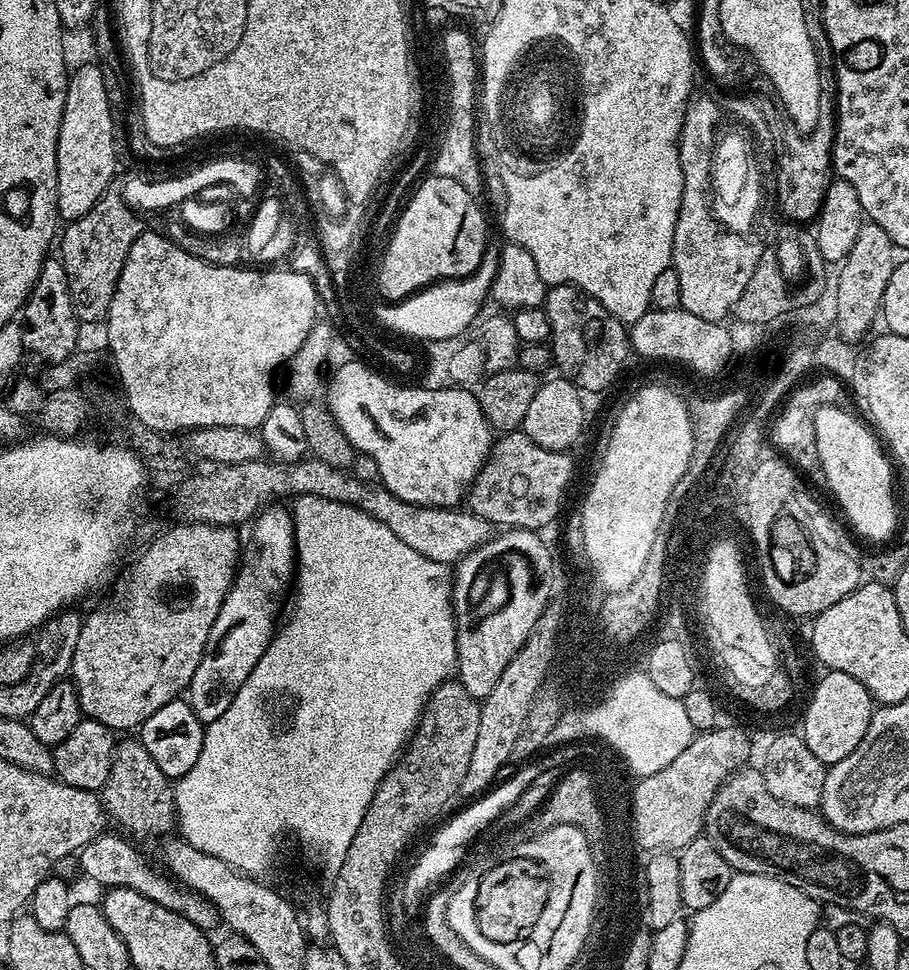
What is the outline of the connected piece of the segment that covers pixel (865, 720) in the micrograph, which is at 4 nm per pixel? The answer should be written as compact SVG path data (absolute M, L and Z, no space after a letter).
M831 670L823 674L825 676L817 683L815 682L812 688L816 694L812 706L802 715L802 721L804 721L802 735L812 753L817 755L825 766L831 766L842 762L842 758L846 758L846 754L850 754L850 750L854 750L854 746L862 742L870 726L874 701L872 695L866 690L866 686L858 682L858 678Z

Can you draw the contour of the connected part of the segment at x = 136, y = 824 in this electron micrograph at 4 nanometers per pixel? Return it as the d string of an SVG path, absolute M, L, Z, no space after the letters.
M132 738L132 740L121 739L116 747L113 748L110 774L106 778L102 789L102 803L105 813L110 817L111 823L113 820L118 827L125 828L125 830L120 830L127 833L129 837L137 836L137 838L132 837L137 841L144 840L147 836L163 837L177 827L176 797L173 785L170 783L168 776L162 774L162 770L158 770L158 762L154 762L154 758L150 758L146 746L142 746L139 739L136 738Z

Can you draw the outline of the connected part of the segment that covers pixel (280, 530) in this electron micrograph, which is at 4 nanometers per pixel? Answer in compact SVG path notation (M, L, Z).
M271 504L263 507L253 519L250 552L243 557L236 579L227 592L214 626L207 636L202 661L184 691L184 698L194 714L206 726L230 706L242 682L254 670L276 632L276 608L273 590L289 591L298 568L296 528L287 507Z

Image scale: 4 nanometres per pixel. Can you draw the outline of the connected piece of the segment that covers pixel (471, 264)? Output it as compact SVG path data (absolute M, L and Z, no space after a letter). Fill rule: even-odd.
M429 176L423 183L420 193L416 194L412 207L404 216L400 231L397 232L392 251L388 253L383 273L384 291L390 296L400 296L409 289L426 288L445 278L463 278L469 276L482 262L484 245L489 243L488 228L484 225L484 212L479 208L477 197L466 194L458 182L446 177Z

